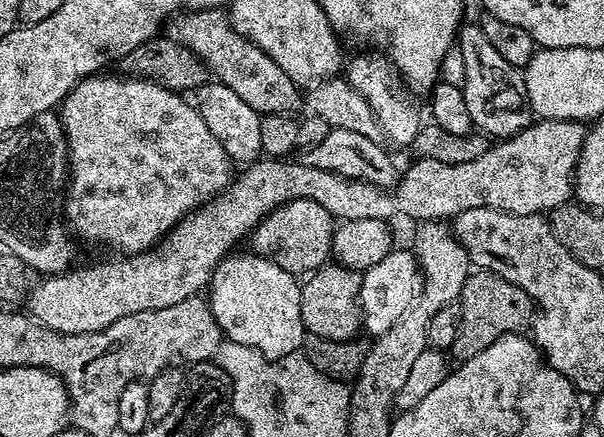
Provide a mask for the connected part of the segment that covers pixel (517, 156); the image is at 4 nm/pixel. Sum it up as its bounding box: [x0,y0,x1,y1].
[28,119,587,333]

